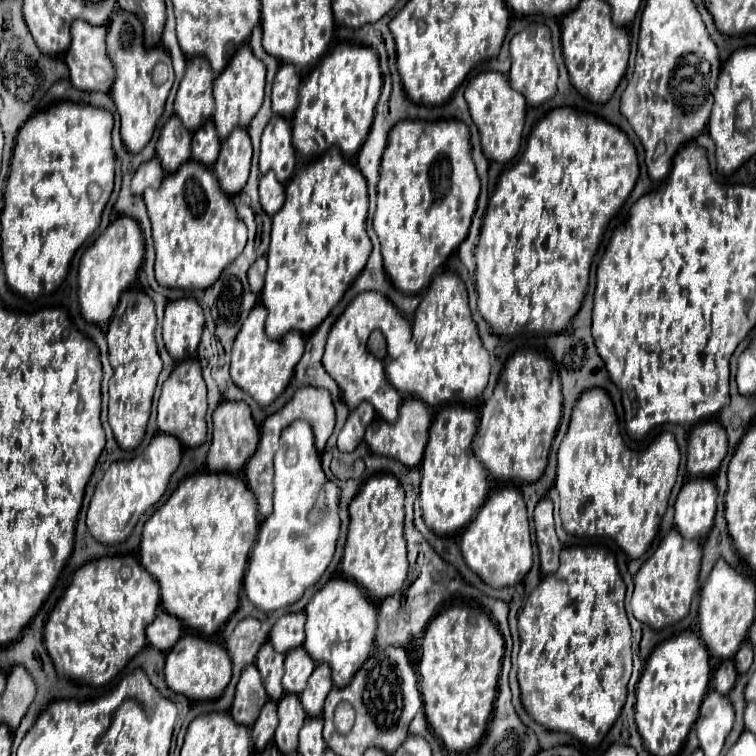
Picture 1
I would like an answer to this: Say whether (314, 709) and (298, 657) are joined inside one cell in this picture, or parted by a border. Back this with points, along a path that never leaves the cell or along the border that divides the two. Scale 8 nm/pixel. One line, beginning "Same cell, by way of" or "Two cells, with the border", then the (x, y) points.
Two cells, with the border (300, 696), (305, 691), (308, 679), (310, 678), (310, 675), (312, 675), (312, 673), (314, 672), (314, 669), (316, 668), (317, 664)

